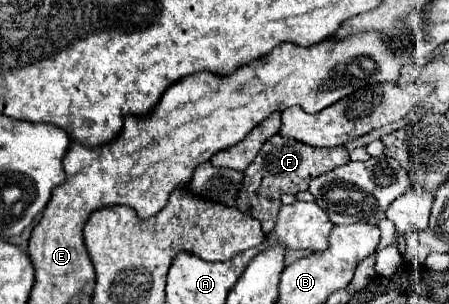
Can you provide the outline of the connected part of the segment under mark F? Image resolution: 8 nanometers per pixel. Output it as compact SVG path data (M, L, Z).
M274 135L262 145L256 159L244 171L244 181L242 189L238 191L236 207L242 209L242 213L258 219L262 223L262 231L268 235L274 227L280 207L280 201L274 201L276 197L280 197L282 193L306 191L314 177L346 163L350 163L350 153L346 147L312 147L290 137Z

